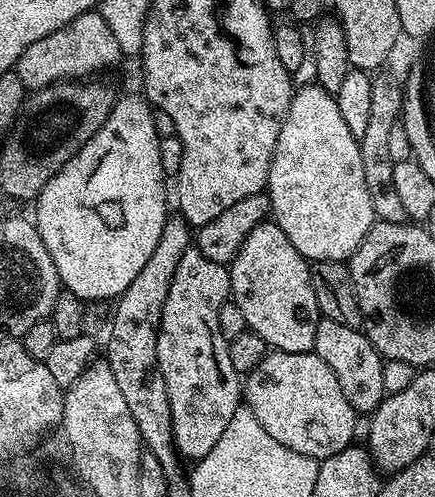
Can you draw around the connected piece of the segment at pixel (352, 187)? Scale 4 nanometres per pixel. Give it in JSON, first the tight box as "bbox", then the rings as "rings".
{"bbox":[270,83,375,262],"rings":[[[313,83],[299,88],[290,100],[290,110],[282,124],[280,139],[274,148],[270,164],[270,212],[275,225],[292,239],[292,247],[300,251],[307,261],[349,262],[360,247],[364,235],[375,223],[372,199],[368,195],[368,183],[364,179],[364,163],[360,159],[359,138],[352,135],[348,124],[340,115],[335,94]]]}

